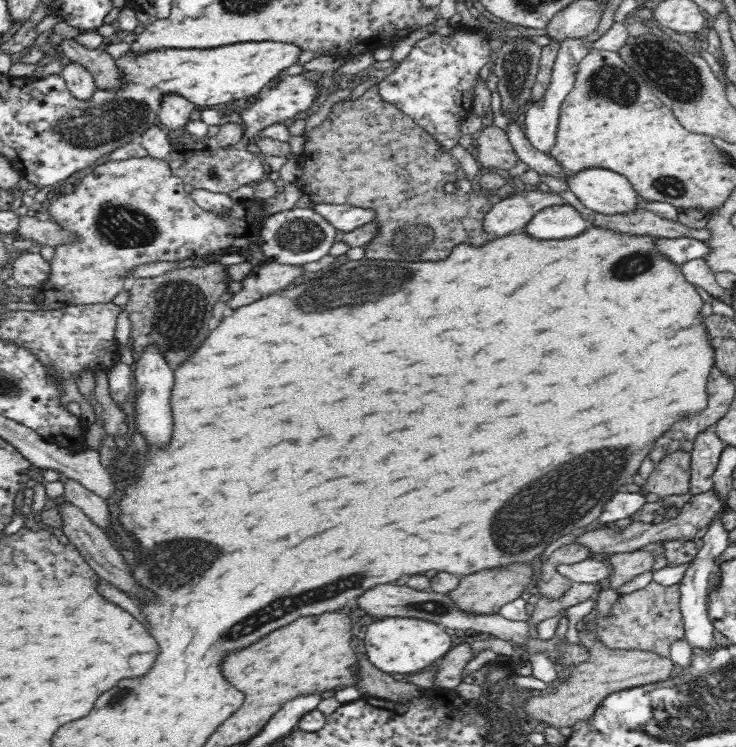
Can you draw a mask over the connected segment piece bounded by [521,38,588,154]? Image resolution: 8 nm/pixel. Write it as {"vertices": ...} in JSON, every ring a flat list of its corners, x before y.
{"vertices":[[566,38,560,41,560,48,553,66,552,76,546,92,538,100,533,100,527,106,525,114,522,117,524,131,528,142,532,146,544,154,551,152,552,146,556,142,556,133,559,125,559,116,562,101,566,95,572,90,575,83,575,76,580,61,588,54,584,38]]}

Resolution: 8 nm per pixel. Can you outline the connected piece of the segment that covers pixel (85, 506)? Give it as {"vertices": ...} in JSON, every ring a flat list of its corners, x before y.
{"vertices":[[74,479,66,480,64,485,65,494,62,499,82,509,102,530,106,528,108,532,112,532,112,536,116,536,116,532,110,530,110,508,100,496,95,495]]}

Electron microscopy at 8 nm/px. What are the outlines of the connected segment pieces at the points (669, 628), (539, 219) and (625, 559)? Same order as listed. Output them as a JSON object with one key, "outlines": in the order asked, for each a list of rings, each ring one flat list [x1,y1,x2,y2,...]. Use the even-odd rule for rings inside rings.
{"outlines":[[[651,581,644,588,620,595,613,604,608,617,591,618,586,628,595,630,597,638,605,647,620,650,654,651,669,656,670,645,685,639,685,628,680,611,680,585,662,586]],[[569,204,548,206,537,212,522,229,528,236,540,240,562,240,582,234,590,223]],[[632,551,630,553,616,553,606,557,610,566,610,575,604,586,612,590,620,588,622,584,630,582,632,578,652,570,654,556,650,551]]]}

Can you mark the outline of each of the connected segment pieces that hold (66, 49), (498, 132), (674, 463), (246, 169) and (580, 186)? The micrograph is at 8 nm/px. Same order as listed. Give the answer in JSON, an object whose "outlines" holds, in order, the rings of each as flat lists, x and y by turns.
{"outlines":[[[66,38,59,44,62,52,70,61,78,61,94,77,96,88,117,89,122,83,121,70,112,56,100,49,92,50,76,43,73,38]],[[488,121,475,138,473,150,482,171,509,171,519,160,508,133]],[[675,450,668,453,657,462,648,476,645,490,661,498,672,494,686,494,690,486,690,461,688,451]],[[176,143,171,145,170,154,165,160,172,172,175,172,185,184,191,184,195,189,206,189,218,193,229,193,244,184,258,182,265,174,265,162,246,151,245,148,236,150,221,146,213,150,203,143]],[[584,168,565,179,586,208,606,216,628,214,638,206,637,192,622,174,608,168]]]}

